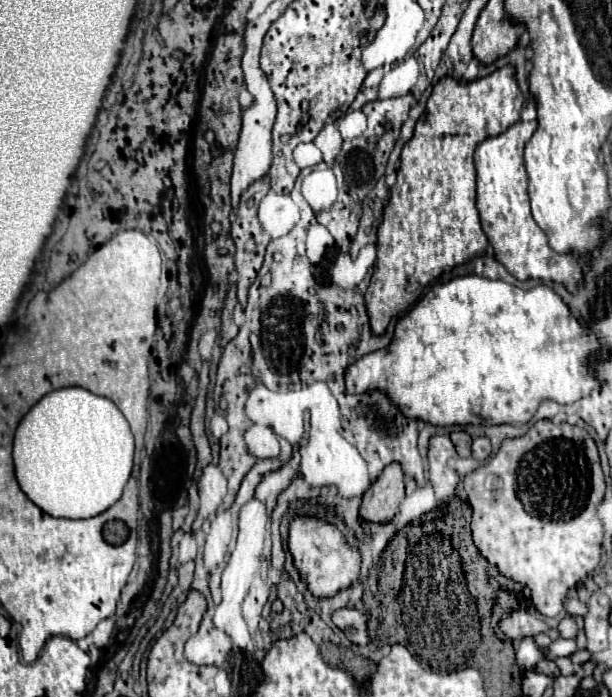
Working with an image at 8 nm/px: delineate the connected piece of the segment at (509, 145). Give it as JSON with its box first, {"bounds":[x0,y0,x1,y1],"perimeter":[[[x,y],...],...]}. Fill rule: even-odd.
{"bounds":[475,121,581,293],"perimeter":[[[537,121],[529,123],[515,123],[511,125],[505,133],[497,137],[487,137],[477,149],[475,149],[475,169],[477,169],[477,209],[481,215],[481,225],[483,231],[489,239],[489,243],[495,249],[495,259],[505,265],[505,269],[517,277],[519,281],[525,279],[541,279],[541,281],[557,281],[565,285],[571,293],[577,289],[577,275],[581,273],[581,265],[573,253],[557,253],[549,247],[545,231],[535,223],[531,217],[531,207],[529,207],[529,193],[527,193],[527,173],[523,165],[523,147],[531,139],[533,131],[537,129]]]}

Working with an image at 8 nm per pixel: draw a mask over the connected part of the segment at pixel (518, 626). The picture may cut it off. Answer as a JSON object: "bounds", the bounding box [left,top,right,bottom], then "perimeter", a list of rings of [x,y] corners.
{"bounds":[501,607,559,641],"perimeter":[[[519,607],[511,609],[511,615],[501,621],[501,631],[503,631],[505,637],[511,639],[511,641],[519,641],[519,639],[523,639],[523,637],[527,637],[527,635],[533,637],[533,635],[537,635],[537,633],[541,633],[541,631],[549,633],[551,639],[557,639],[557,637],[559,637],[559,633],[557,633],[555,629],[547,627],[543,621],[539,621],[537,617],[533,617],[533,615],[527,613],[527,611],[521,611]]]}

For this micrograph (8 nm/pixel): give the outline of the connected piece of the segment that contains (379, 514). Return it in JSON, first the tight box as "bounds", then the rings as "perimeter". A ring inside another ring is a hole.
{"bounds":[359,463,405,523],"perimeter":[[[391,463],[365,491],[363,503],[359,507],[359,519],[365,523],[389,523],[395,517],[403,497],[405,483],[401,465]]]}

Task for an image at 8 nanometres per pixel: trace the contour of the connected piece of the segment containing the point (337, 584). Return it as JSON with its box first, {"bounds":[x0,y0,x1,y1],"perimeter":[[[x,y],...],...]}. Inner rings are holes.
{"bounds":[289,517,361,597],"perimeter":[[[295,517],[289,527],[289,549],[293,553],[295,567],[299,569],[301,577],[307,581],[315,597],[331,597],[339,589],[353,585],[359,577],[361,555],[343,541],[343,535],[339,533],[339,529],[335,529],[325,521]]]}

